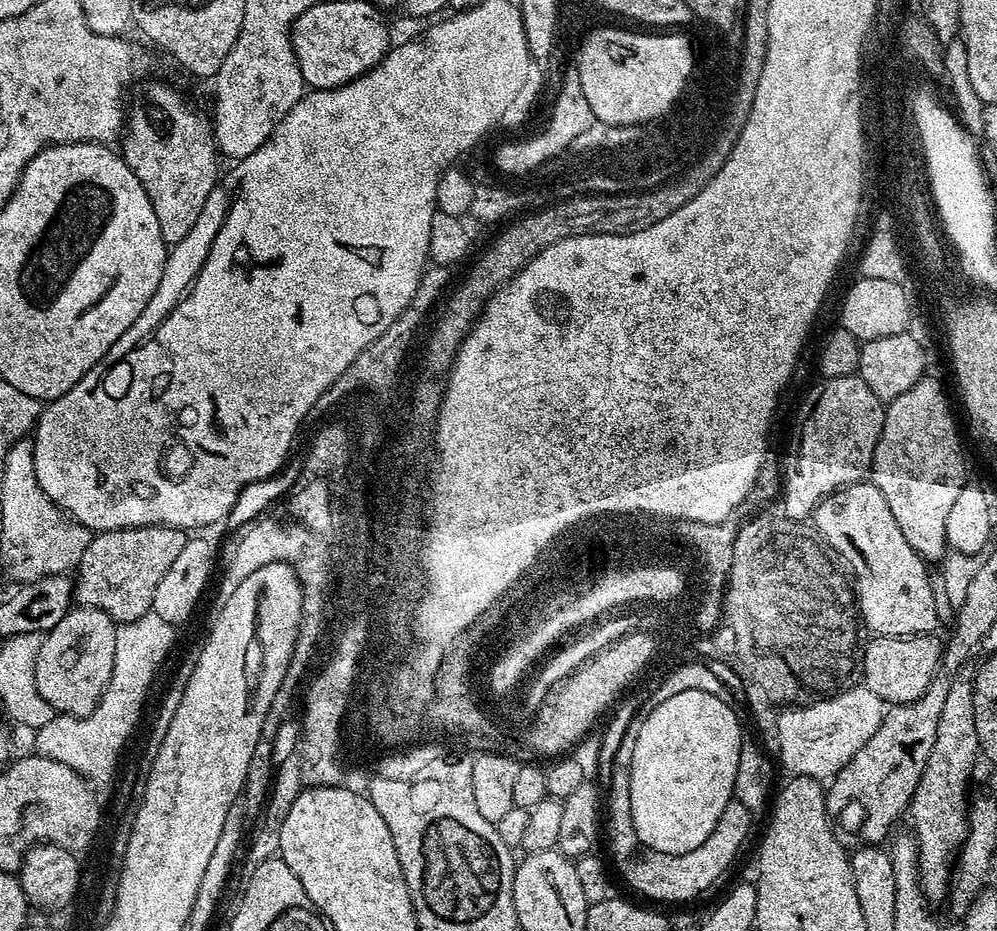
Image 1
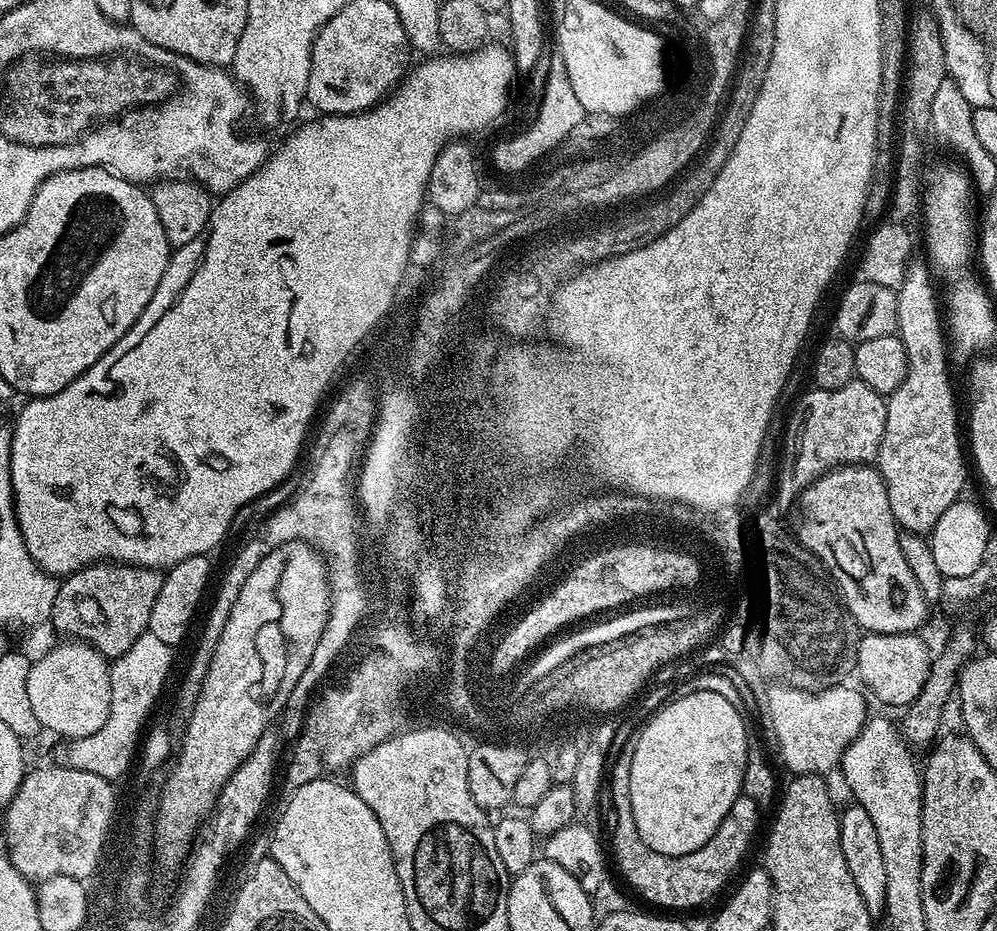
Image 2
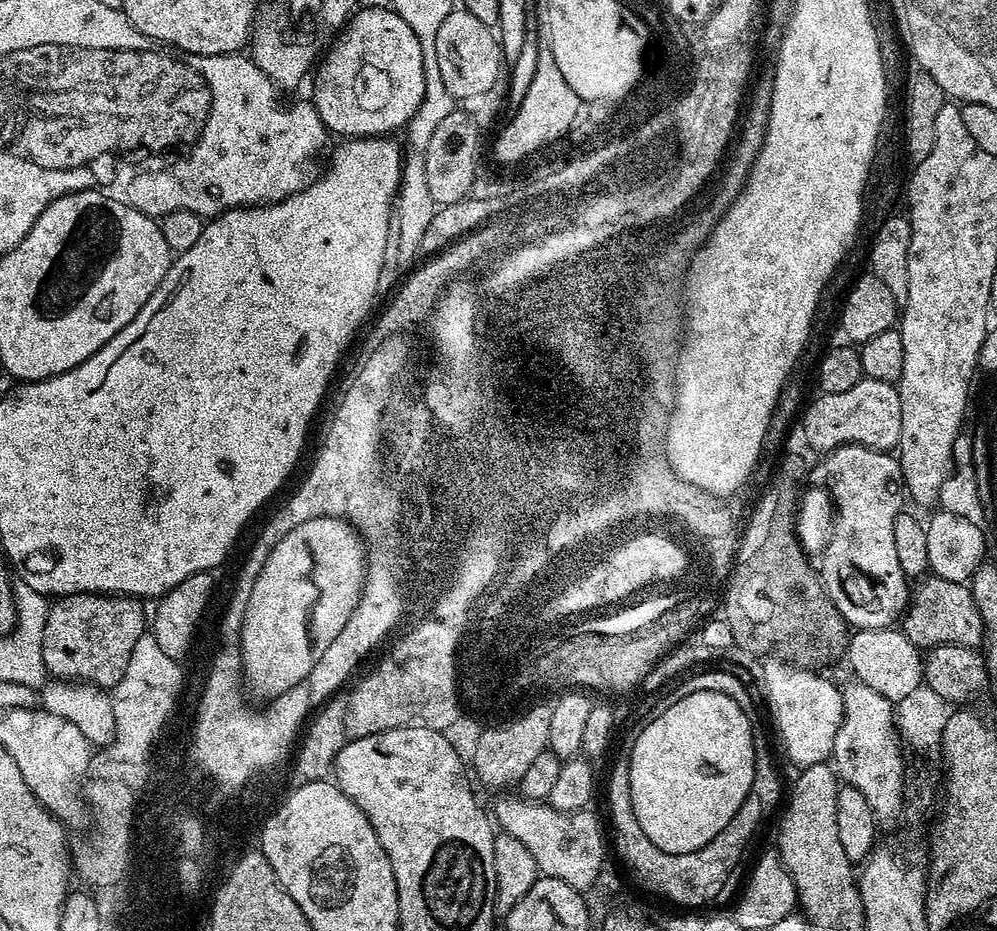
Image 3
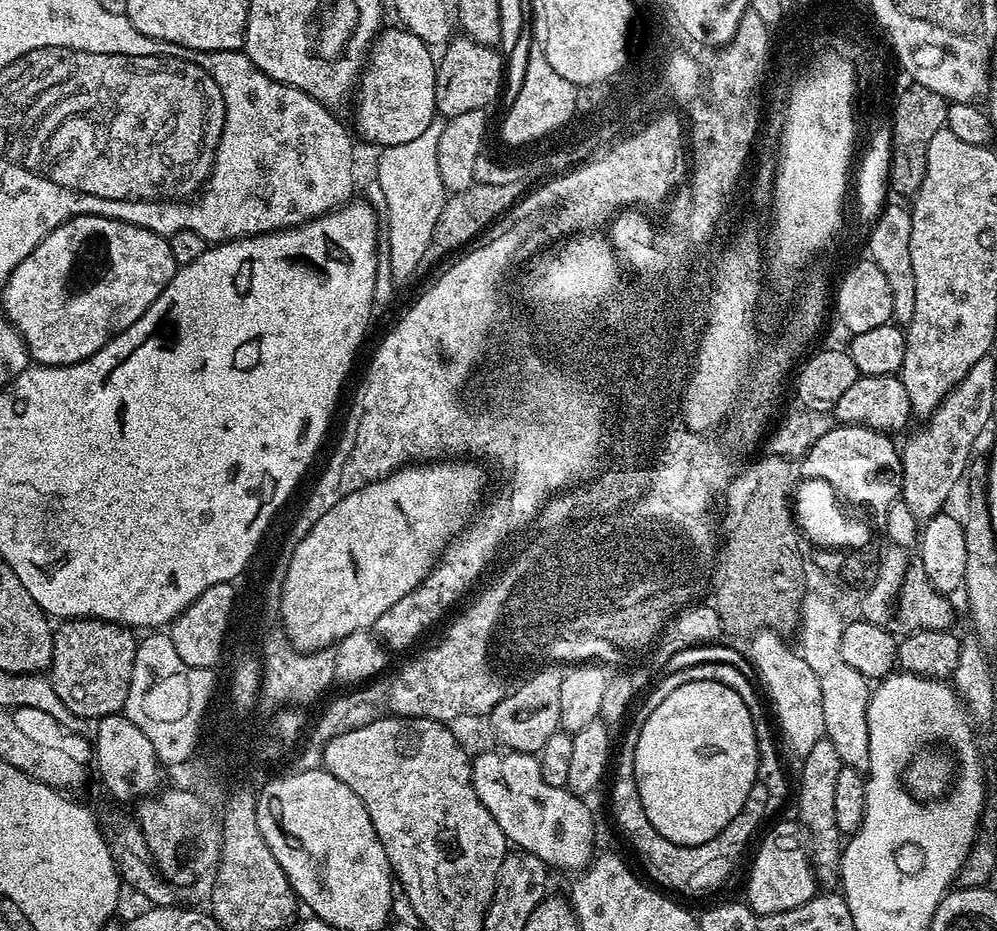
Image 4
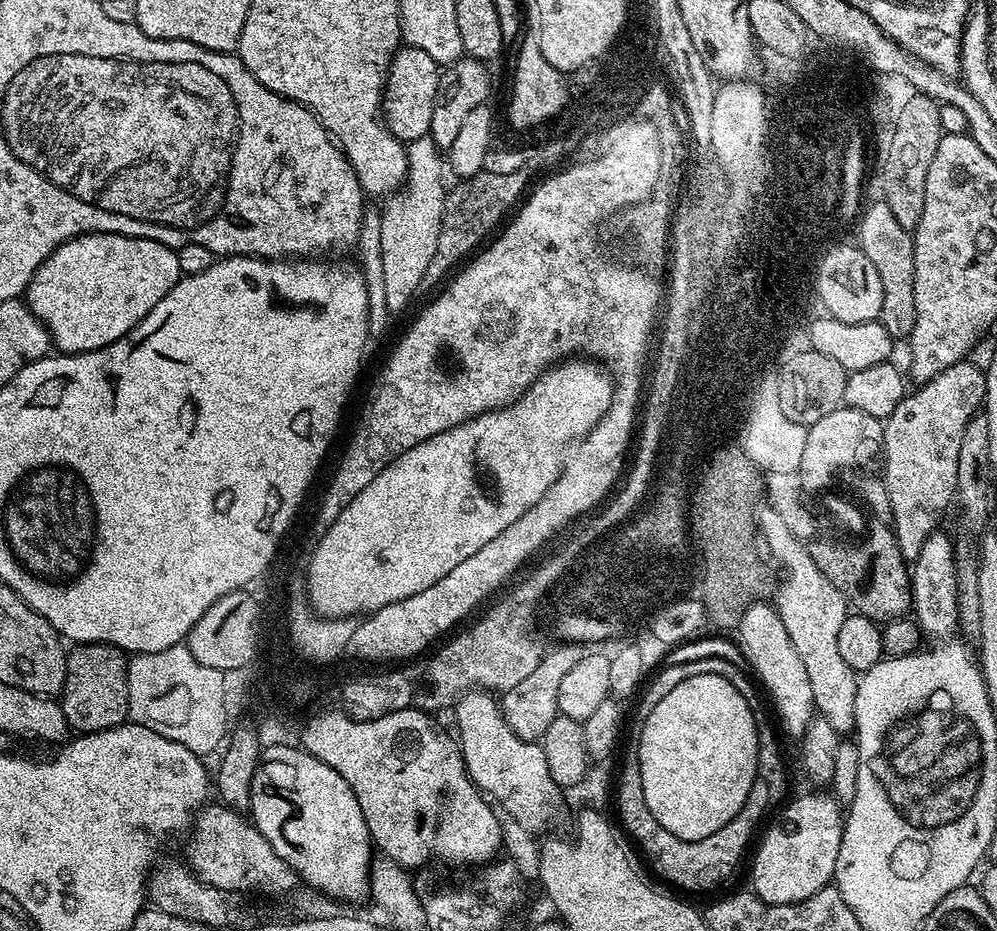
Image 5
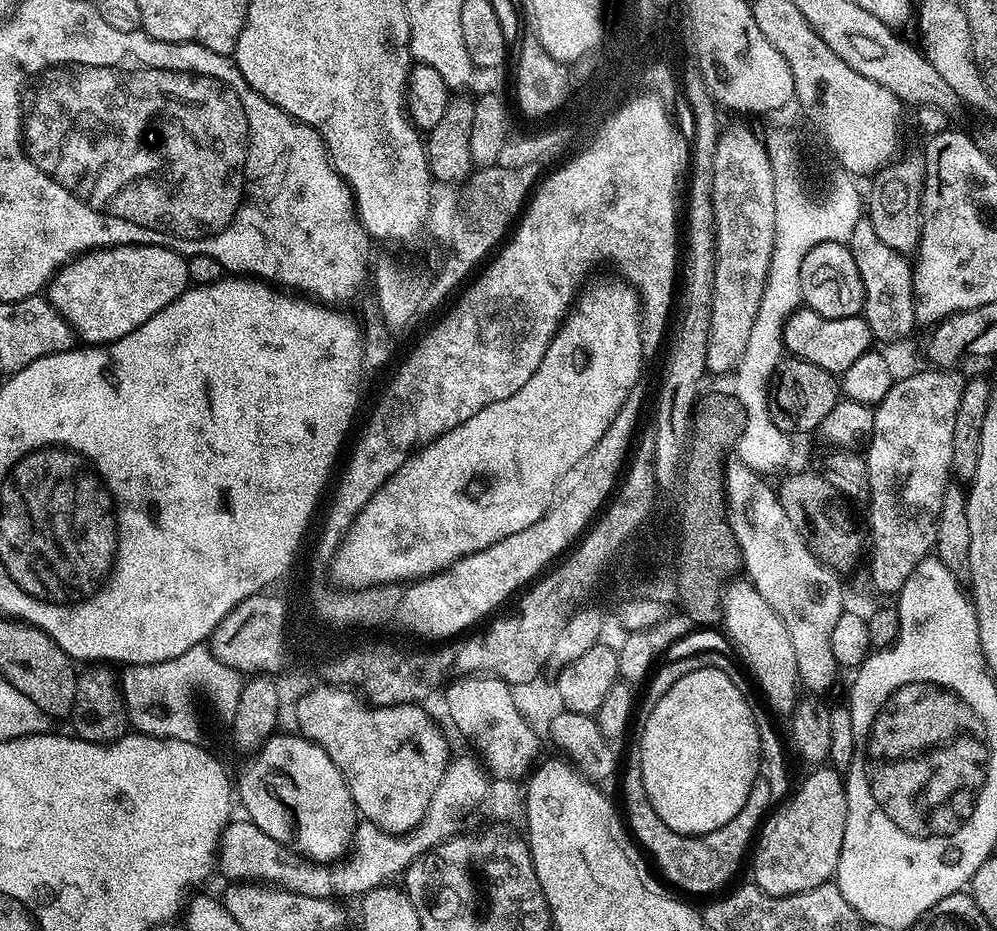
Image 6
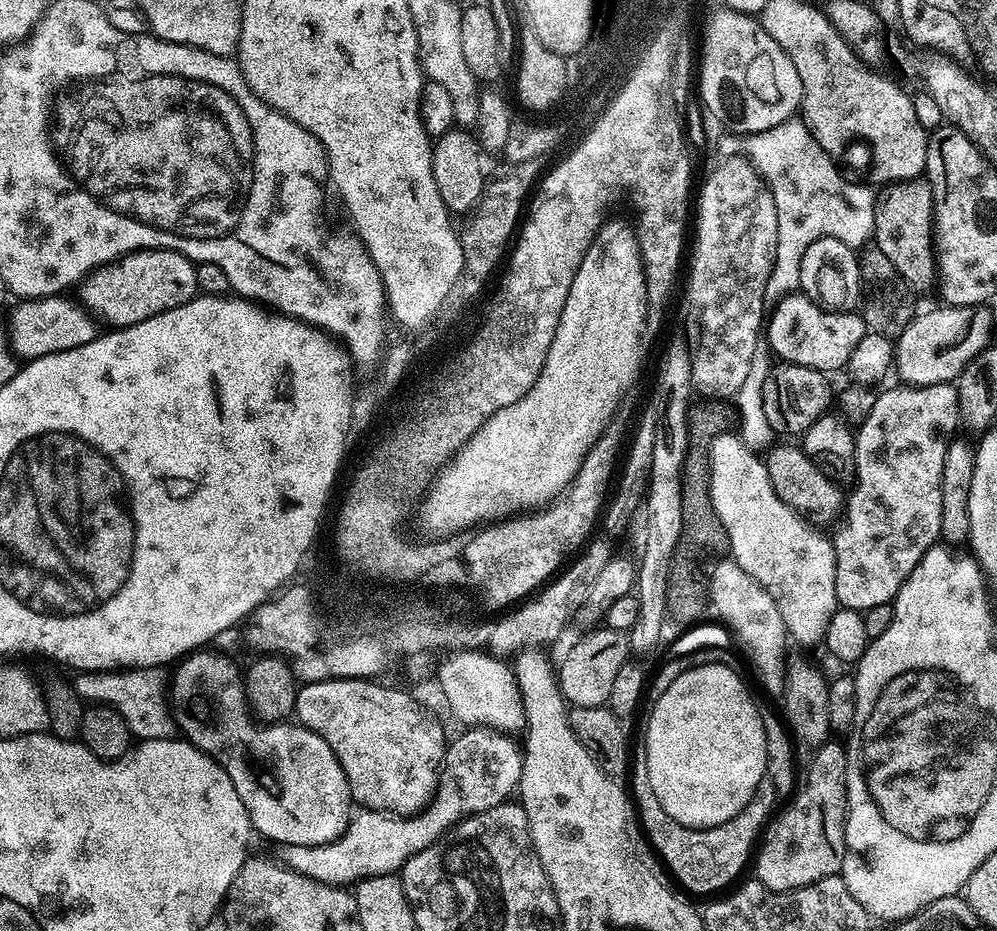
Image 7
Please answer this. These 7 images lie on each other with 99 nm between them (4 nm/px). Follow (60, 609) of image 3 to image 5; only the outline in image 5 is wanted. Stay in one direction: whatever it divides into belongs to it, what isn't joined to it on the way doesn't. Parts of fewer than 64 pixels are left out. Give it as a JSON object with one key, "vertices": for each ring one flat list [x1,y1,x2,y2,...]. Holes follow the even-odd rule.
{"vertices":[[76,644,67,653,66,662,66,682,62,693,62,716,77,729,80,734,90,732,101,732,110,730,125,723,129,719,128,715,128,662,129,657,124,649,115,648,113,644]]}

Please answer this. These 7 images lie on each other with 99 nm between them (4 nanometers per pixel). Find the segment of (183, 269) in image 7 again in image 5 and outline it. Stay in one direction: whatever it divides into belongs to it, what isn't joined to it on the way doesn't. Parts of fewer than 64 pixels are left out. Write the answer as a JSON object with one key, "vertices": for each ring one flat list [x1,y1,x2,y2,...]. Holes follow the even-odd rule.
{"vertices":[[85,232,83,236,76,236,72,240,66,241,62,246,58,246,45,258,40,269,32,276,32,281,28,283,26,303,29,310,47,325,48,332,52,335,52,343,61,353,93,352,108,344,113,344,118,338,122,338,136,323,142,318,146,318,146,314,150,314,150,310,154,310,154,306,158,306,158,302,162,302,162,298,166,298,168,291,180,281,182,275,176,254,177,249,167,248,162,242,150,238,123,236,117,232]]}

